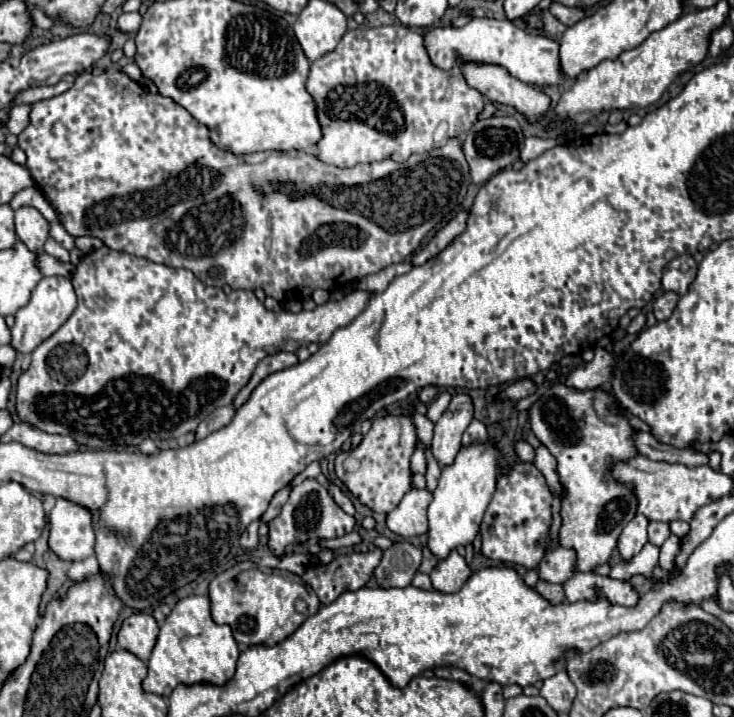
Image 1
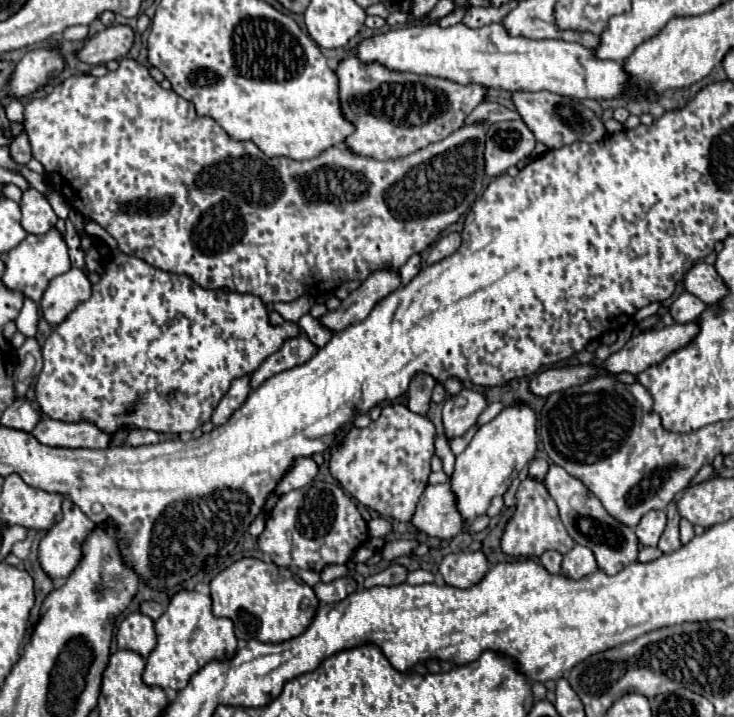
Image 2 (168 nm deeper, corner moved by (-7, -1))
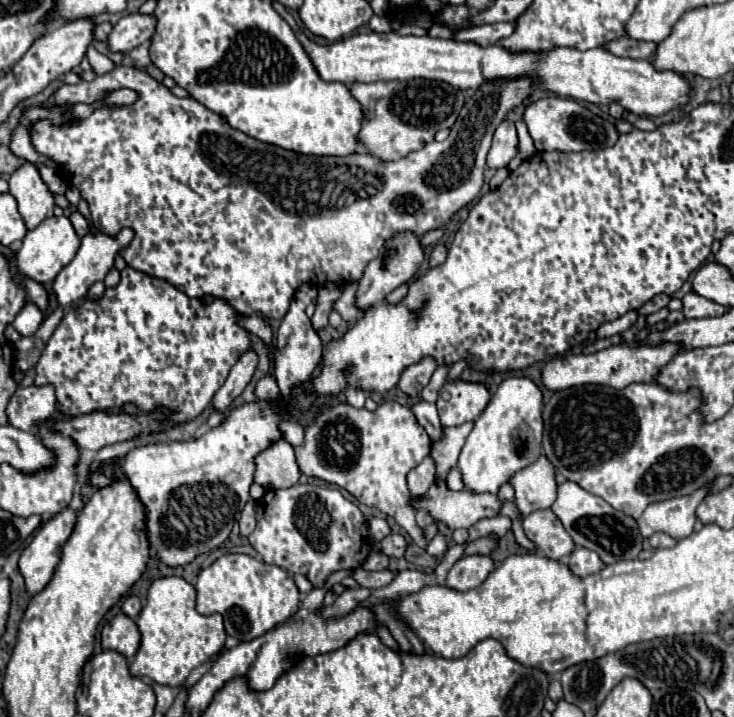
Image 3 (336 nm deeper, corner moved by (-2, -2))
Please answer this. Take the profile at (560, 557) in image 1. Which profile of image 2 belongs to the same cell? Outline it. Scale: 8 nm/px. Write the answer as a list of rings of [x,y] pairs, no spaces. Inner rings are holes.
[[[576,544],[568,554],[564,554],[564,560],[562,560],[562,574],[570,580],[578,580],[578,578],[584,578],[592,572],[596,572],[598,564],[594,560],[594,554],[590,548],[586,546],[580,546]]]

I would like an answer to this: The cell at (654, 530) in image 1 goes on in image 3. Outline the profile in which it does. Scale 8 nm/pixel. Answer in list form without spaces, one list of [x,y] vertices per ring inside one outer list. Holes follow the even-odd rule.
[[[655,533],[649,537],[649,543],[653,549],[661,549],[661,547],[673,547],[675,545],[675,539],[669,537],[667,533]]]

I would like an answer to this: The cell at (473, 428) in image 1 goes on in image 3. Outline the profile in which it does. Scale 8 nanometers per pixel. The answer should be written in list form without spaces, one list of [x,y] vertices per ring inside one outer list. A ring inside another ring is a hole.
[[[413,401],[411,403],[411,411],[417,417],[417,421],[425,427],[425,431],[429,433],[429,437],[433,441],[439,441],[441,439],[441,423],[439,423],[439,417],[435,415],[435,403]]]

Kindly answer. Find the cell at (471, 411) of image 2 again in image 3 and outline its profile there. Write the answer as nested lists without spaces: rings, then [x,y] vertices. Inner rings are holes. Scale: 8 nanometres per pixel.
[[[453,381],[445,383],[439,391],[436,407],[441,423],[447,427],[475,421],[489,403],[489,389],[483,383]]]

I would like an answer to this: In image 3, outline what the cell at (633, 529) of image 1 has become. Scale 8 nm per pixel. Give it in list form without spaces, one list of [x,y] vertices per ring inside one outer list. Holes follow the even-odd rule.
[[[699,489],[685,497],[665,499],[659,503],[651,503],[645,513],[637,519],[641,535],[649,537],[657,531],[671,535],[673,539],[685,539],[693,533],[693,525],[697,521],[695,509],[705,497],[707,489]]]

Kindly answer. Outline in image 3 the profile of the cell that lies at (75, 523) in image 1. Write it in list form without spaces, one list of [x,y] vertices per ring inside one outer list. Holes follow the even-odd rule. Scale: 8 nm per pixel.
[[[67,507],[65,511],[43,523],[33,541],[21,553],[19,571],[25,579],[25,589],[29,595],[43,591],[43,587],[49,583],[59,563],[61,547],[75,527],[75,517],[77,513]]]

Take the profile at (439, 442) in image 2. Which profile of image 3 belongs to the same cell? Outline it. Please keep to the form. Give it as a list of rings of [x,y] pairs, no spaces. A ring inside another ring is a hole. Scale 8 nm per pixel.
[[[455,467],[455,469],[451,469],[451,473],[449,473],[449,477],[447,477],[447,487],[451,489],[451,491],[463,491],[465,489],[465,485],[463,485],[463,481],[461,481],[461,471]]]

